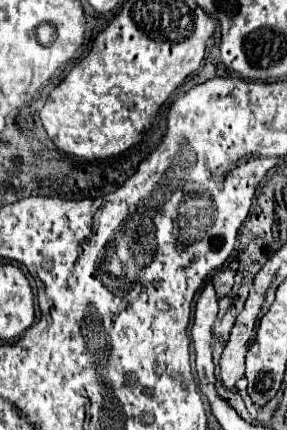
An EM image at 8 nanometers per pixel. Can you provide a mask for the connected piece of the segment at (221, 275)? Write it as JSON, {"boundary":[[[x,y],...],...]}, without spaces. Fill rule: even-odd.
{"boundary":[[[231,260],[225,268],[221,268],[219,272],[213,274],[213,286],[215,286],[215,292],[219,298],[227,296],[233,288],[233,276],[235,276],[235,270],[237,270],[237,260]]]}

